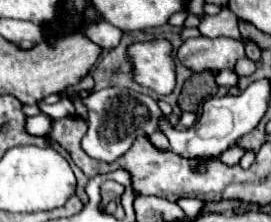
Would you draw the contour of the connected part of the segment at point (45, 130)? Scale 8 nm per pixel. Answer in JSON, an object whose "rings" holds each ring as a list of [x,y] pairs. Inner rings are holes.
{"rings":[[[38,113],[26,119],[26,133],[32,137],[48,137],[52,127],[52,119],[46,113]]]}

